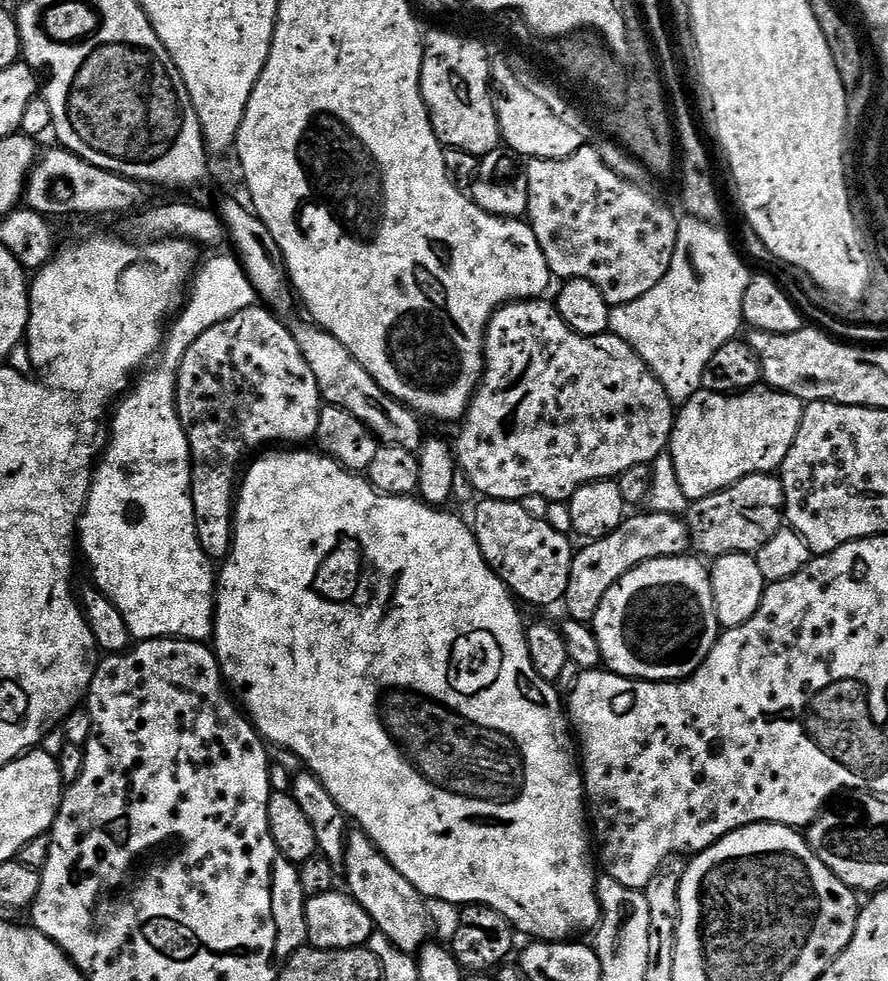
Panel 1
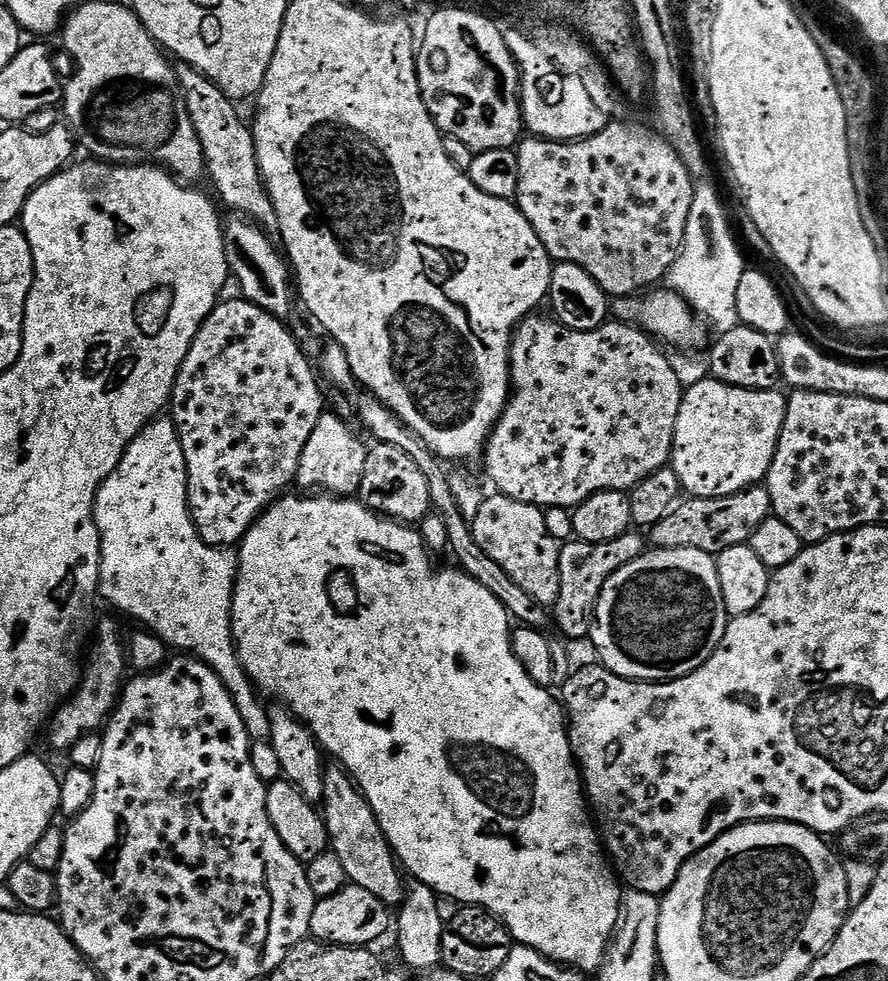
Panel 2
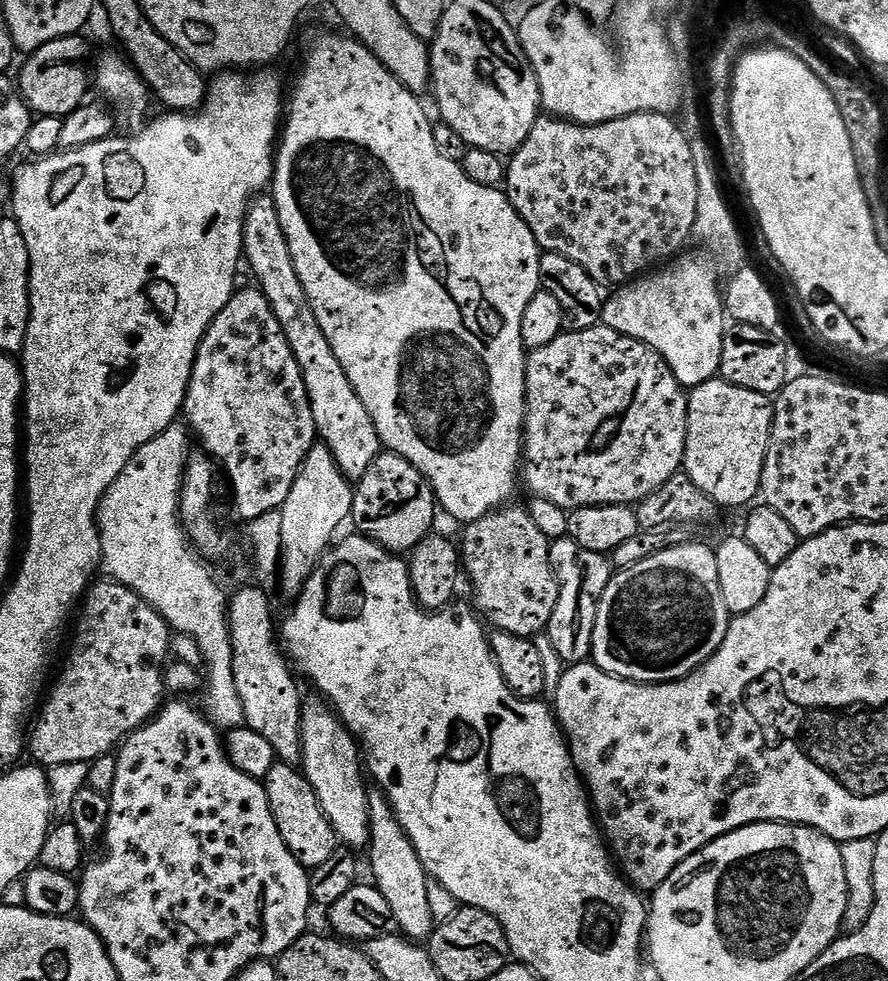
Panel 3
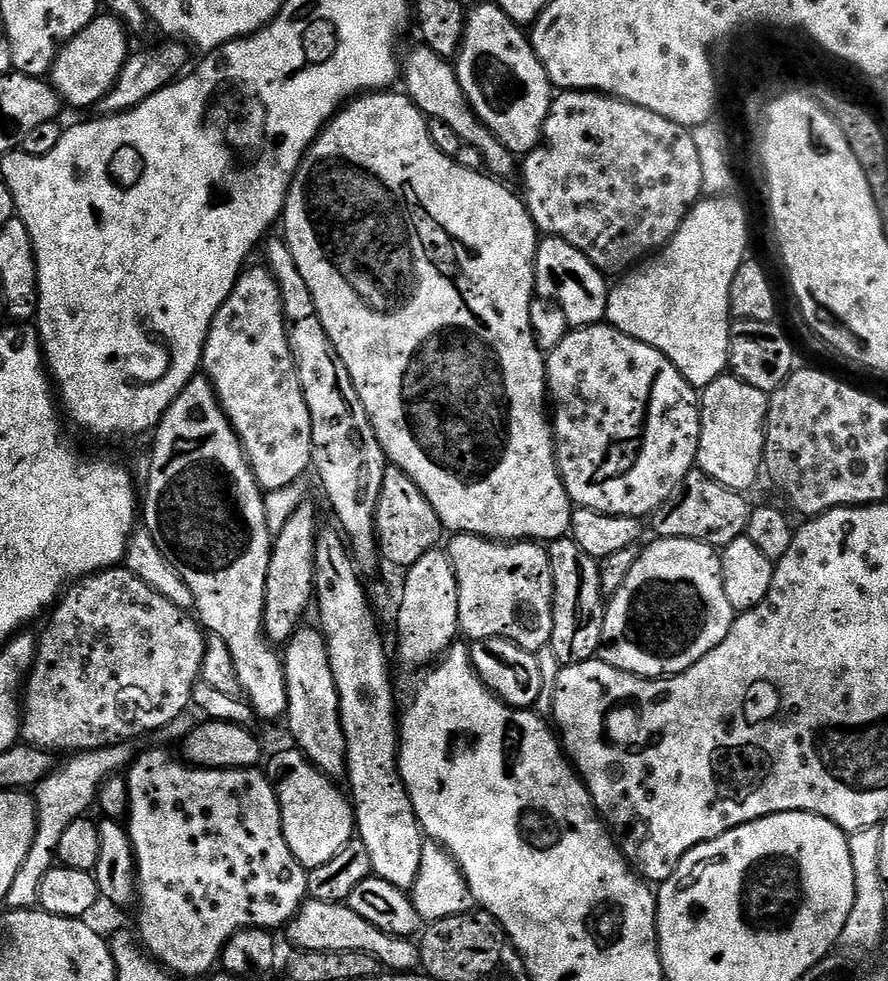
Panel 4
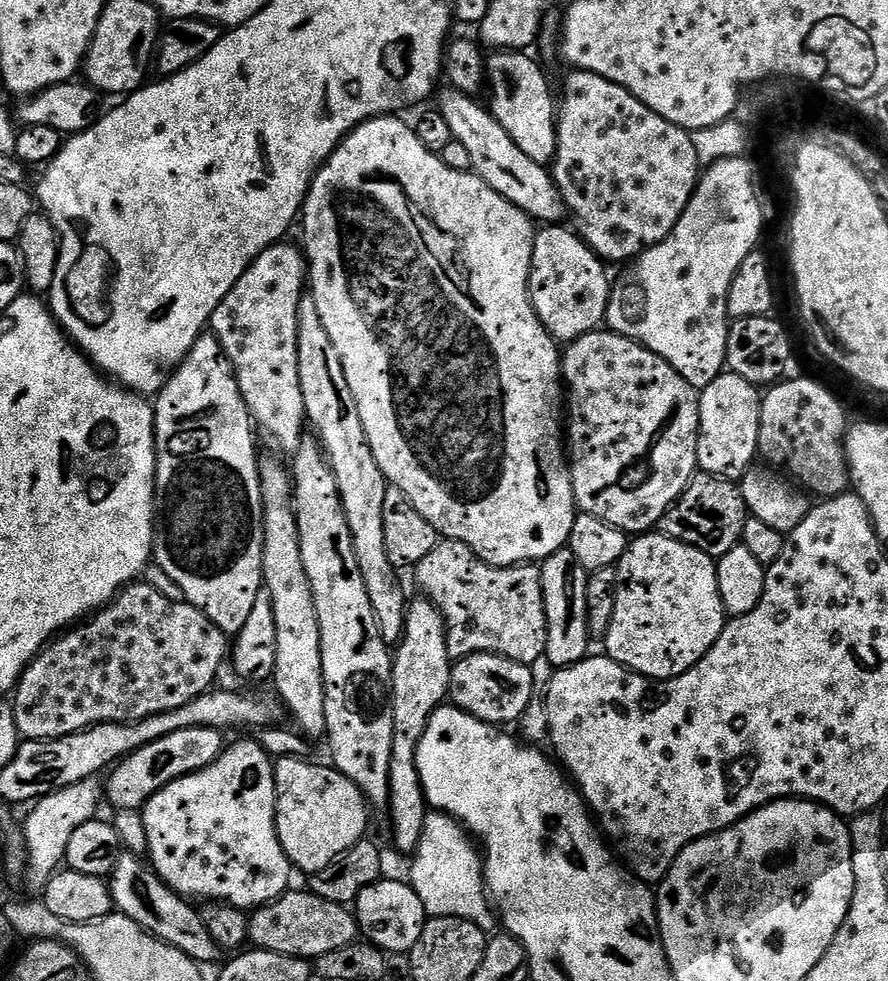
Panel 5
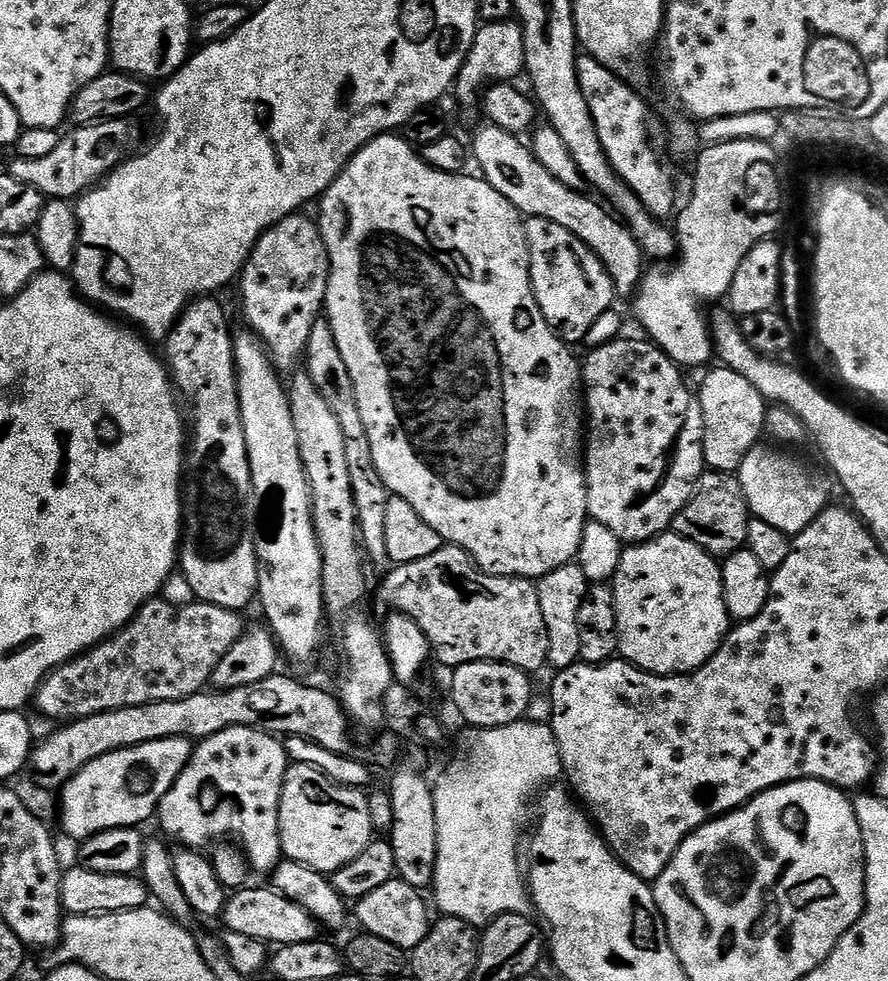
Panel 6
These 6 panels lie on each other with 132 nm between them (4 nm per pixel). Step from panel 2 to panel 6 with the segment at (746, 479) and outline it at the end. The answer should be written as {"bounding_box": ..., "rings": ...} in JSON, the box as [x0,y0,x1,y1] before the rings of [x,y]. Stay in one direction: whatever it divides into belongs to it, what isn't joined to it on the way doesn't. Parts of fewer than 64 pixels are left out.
{"bounding_box":[698,366,766,473],"rings":[[[723,366],[716,369],[698,387],[704,419],[704,463],[713,472],[739,473],[750,450],[761,443],[766,401],[758,389],[750,386],[742,374]]]}

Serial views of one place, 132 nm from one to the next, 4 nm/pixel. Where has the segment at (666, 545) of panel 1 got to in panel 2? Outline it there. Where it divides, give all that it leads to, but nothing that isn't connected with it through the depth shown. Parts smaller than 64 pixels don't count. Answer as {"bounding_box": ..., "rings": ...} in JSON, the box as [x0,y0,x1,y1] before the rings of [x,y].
{"bounding_box":[554,530,645,640],"rings":[[[636,530],[601,544],[591,544],[575,538],[567,541],[560,549],[558,562],[560,589],[554,605],[554,628],[556,624],[557,630],[572,640],[580,640],[583,636],[585,639],[591,633],[592,621],[596,619],[596,603],[602,594],[602,586],[606,586],[606,582],[619,568],[638,559],[645,551],[645,537]]]}

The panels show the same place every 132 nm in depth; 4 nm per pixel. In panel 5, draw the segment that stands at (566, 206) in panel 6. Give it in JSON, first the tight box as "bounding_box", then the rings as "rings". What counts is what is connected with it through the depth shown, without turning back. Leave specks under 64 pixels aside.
{"bounding_box":[438,91,566,222],"rings":[[[441,91],[438,110],[450,125],[452,139],[462,142],[470,154],[472,171],[488,183],[495,192],[502,194],[518,210],[522,210],[536,222],[560,222],[566,216],[564,200],[556,188],[551,171],[545,165],[534,162],[524,151],[518,150],[514,138],[502,130],[493,118],[491,111],[479,103],[479,99],[467,96],[464,92]]]}

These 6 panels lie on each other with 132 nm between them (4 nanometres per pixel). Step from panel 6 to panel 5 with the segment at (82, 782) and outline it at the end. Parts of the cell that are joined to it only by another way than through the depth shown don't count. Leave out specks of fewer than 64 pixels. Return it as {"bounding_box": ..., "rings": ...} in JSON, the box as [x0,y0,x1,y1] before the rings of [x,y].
{"bounding_box":[106,728,226,809],"rings":[[[191,728],[166,734],[150,746],[142,746],[137,752],[131,752],[111,769],[112,777],[106,780],[106,800],[113,804],[113,809],[143,809],[149,798],[162,790],[180,776],[188,776],[199,768],[205,768],[215,762],[226,747],[225,733],[218,728]]]}

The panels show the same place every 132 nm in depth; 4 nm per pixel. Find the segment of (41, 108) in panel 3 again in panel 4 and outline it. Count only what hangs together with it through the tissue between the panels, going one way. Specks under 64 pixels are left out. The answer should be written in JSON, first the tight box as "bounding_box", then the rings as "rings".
{"bounding_box":[50,14,129,108],"rings":[[[98,14],[74,38],[64,43],[56,61],[52,63],[50,83],[61,101],[72,108],[93,108],[118,82],[118,74],[128,61],[129,29],[117,16]]]}

